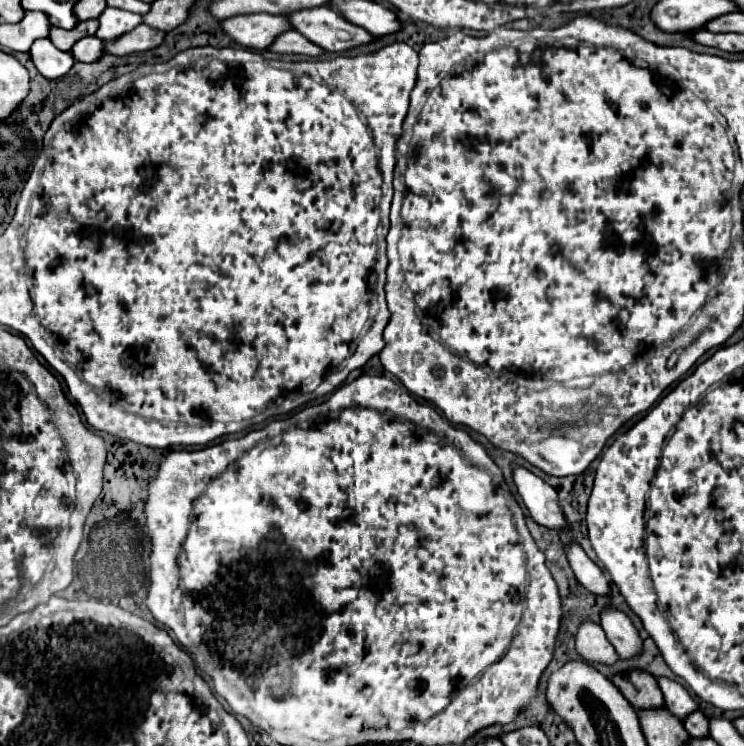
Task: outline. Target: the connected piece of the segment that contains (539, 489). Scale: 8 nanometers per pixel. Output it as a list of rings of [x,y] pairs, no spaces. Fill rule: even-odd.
[[[521,466],[515,468],[513,474],[515,474],[517,490],[519,490],[531,518],[545,528],[567,530],[569,524],[563,516],[563,508],[559,504],[557,490]]]

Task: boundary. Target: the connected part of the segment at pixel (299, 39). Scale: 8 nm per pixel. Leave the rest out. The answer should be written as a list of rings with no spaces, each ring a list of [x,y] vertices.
[[[295,30],[279,36],[279,40],[275,40],[275,44],[271,44],[269,50],[277,52],[277,54],[303,54],[303,56],[311,56],[311,58],[325,54],[325,50],[321,46],[311,44],[311,40],[307,40],[303,34],[295,32]]]

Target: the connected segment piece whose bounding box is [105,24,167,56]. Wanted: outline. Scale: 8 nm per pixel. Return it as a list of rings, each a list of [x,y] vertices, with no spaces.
[[[141,24],[139,28],[135,28],[135,32],[129,32],[127,36],[121,36],[117,40],[117,44],[105,44],[105,50],[109,54],[115,56],[127,56],[127,54],[135,54],[135,52],[147,52],[153,50],[157,46],[161,46],[163,38],[167,32],[151,28],[147,24]]]

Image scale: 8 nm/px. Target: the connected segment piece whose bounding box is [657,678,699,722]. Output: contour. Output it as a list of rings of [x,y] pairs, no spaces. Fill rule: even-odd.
[[[657,678],[657,682],[665,696],[665,708],[669,712],[673,712],[673,716],[679,718],[681,722],[699,708],[697,702],[689,696],[689,692],[679,682],[673,682],[669,678]]]

